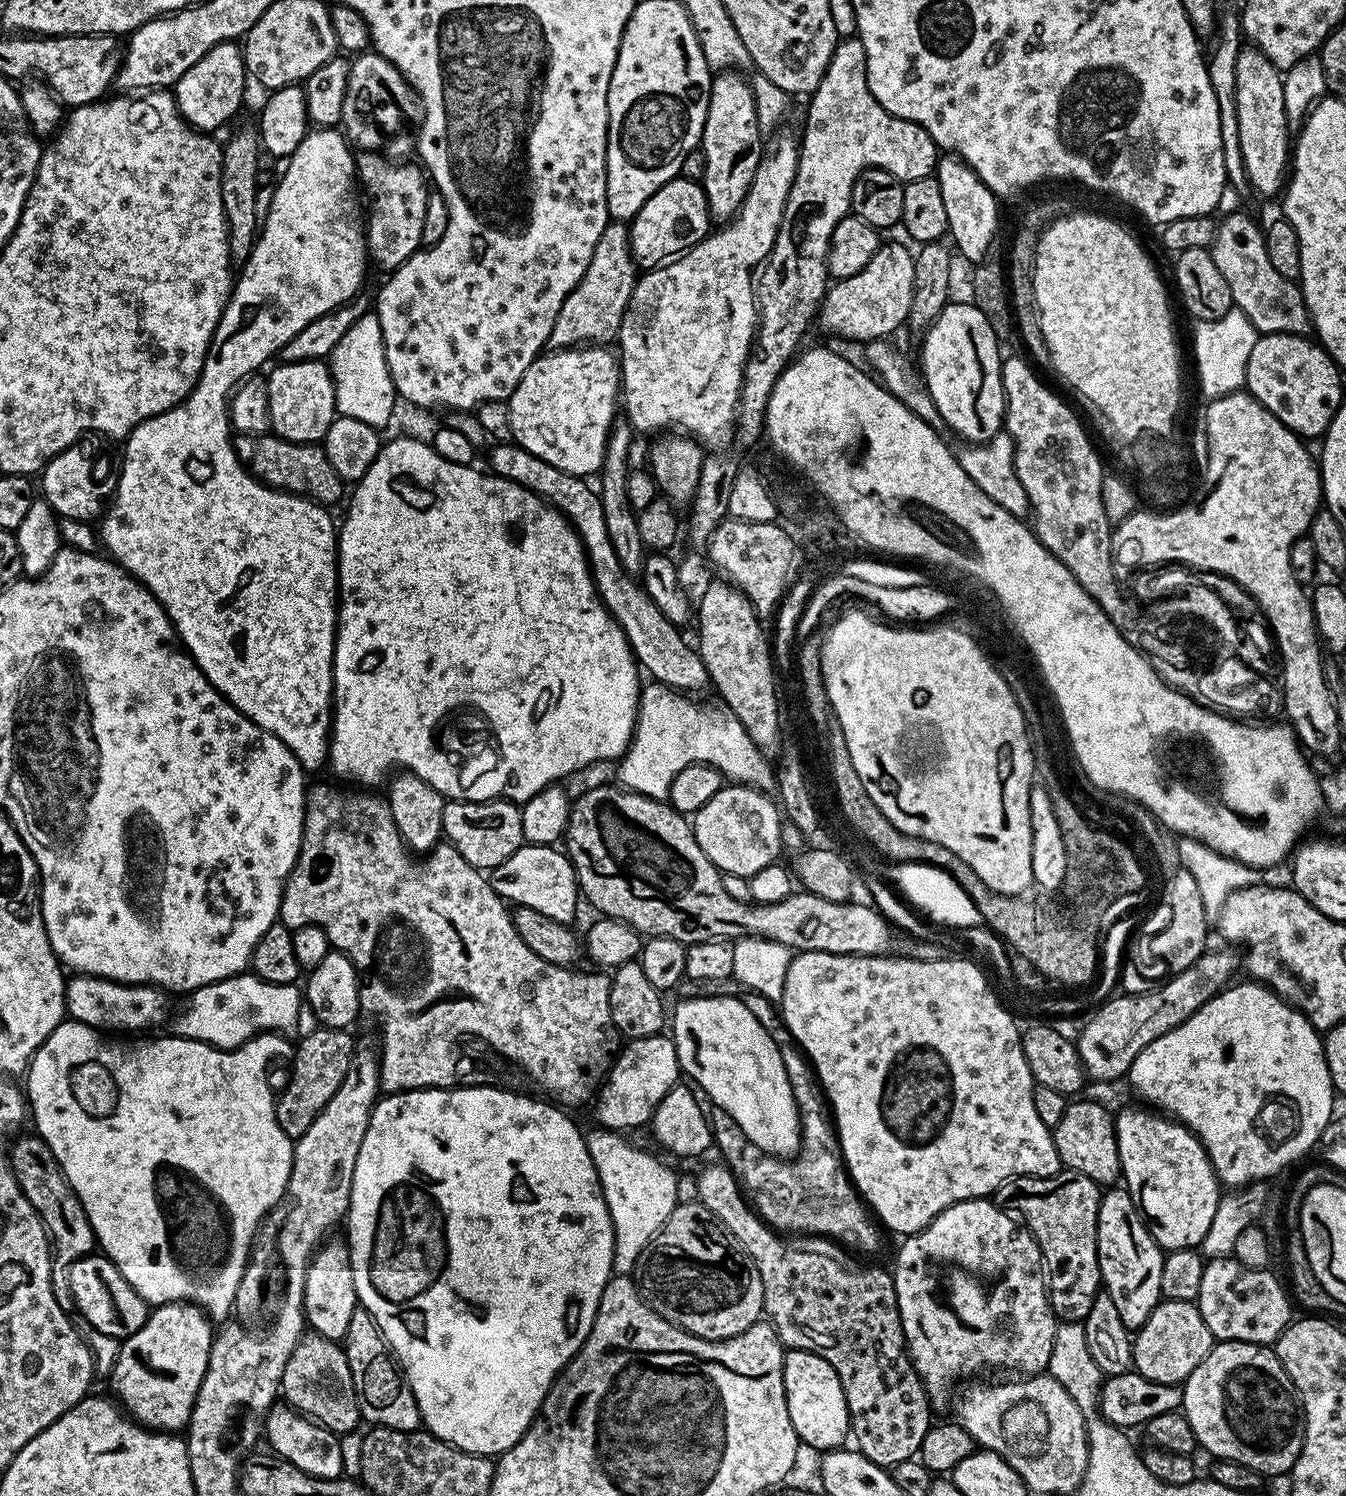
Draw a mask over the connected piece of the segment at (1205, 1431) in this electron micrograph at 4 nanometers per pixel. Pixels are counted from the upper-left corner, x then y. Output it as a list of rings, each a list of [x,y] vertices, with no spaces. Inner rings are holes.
[[[1237,1340],[1213,1343],[1204,1361],[1190,1373],[1182,1387],[1182,1411],[1186,1422],[1190,1422],[1190,1430],[1194,1430],[1197,1445],[1205,1448],[1212,1458],[1250,1466],[1250,1470],[1265,1478],[1291,1473],[1304,1441],[1304,1407],[1294,1382],[1290,1382],[1271,1347]]]

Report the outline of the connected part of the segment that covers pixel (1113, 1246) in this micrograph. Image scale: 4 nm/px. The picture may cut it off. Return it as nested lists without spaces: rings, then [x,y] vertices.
[[[1112,1186],[1101,1195],[1098,1210],[1098,1266],[1103,1291],[1118,1309],[1118,1318],[1129,1330],[1143,1326],[1162,1299],[1162,1262],[1165,1253],[1144,1225],[1127,1187]]]

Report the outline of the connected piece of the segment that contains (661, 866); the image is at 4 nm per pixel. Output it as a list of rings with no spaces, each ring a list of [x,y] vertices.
[[[611,783],[598,786],[597,789],[590,790],[589,793],[573,799],[568,809],[568,825],[566,831],[566,841],[568,840],[567,855],[572,861],[572,866],[576,870],[576,883],[579,891],[582,893],[585,901],[589,900],[594,907],[597,908],[601,917],[610,920],[620,920],[623,924],[629,924],[635,932],[640,933],[641,937],[651,938],[653,936],[665,936],[666,938],[674,938],[683,944],[701,944],[704,940],[727,940],[736,942],[739,936],[761,936],[761,941],[775,942],[777,945],[783,946],[788,950],[796,952],[829,952],[830,954],[846,954],[847,956],[887,956],[893,951],[892,948],[892,932],[893,925],[885,920],[884,915],[876,911],[871,903],[856,904],[857,902],[849,902],[847,904],[835,904],[826,898],[818,898],[814,894],[803,890],[793,891],[792,895],[782,898],[782,902],[774,902],[773,904],[758,904],[736,901],[730,898],[730,894],[726,894],[726,886],[722,886],[722,873],[720,869],[714,867],[710,862],[710,858],[706,858],[706,854],[702,850],[702,846],[698,846],[696,836],[692,832],[691,823],[686,819],[685,813],[676,812],[672,809],[672,805],[663,801],[655,800],[649,796],[643,796],[637,792],[630,792],[623,787],[614,788]]]

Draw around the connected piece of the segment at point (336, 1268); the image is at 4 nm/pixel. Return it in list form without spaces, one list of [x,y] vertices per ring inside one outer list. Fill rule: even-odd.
[[[343,1239],[332,1240],[316,1249],[305,1274],[304,1318],[307,1327],[322,1334],[322,1338],[343,1341],[346,1330],[350,1330],[350,1317],[358,1306],[354,1290],[354,1270],[348,1257],[348,1245]]]

